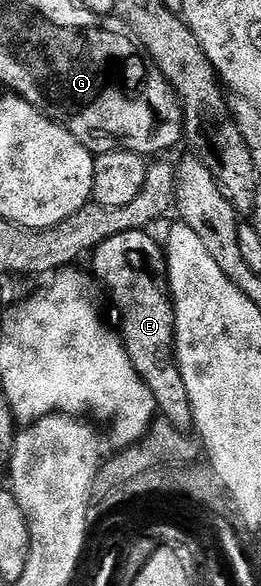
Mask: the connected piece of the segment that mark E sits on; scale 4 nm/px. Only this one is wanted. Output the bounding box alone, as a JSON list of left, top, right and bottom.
[91,229,194,435]

